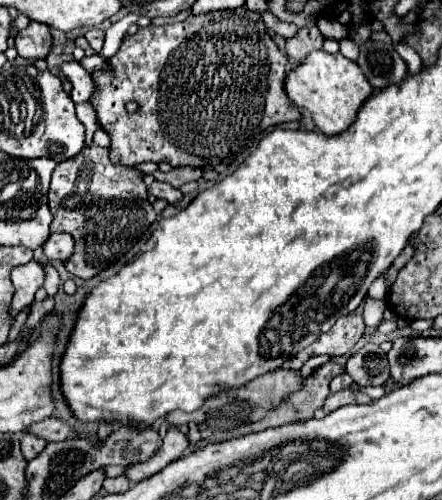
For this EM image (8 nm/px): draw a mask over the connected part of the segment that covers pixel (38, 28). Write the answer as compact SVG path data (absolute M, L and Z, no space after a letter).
M32 22L28 28L20 30L16 36L16 50L22 58L46 58L50 52L52 36L50 28L40 22Z

